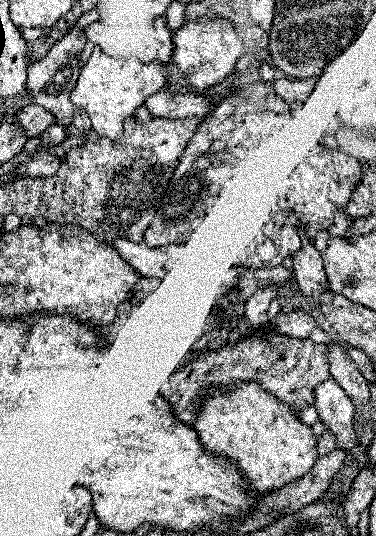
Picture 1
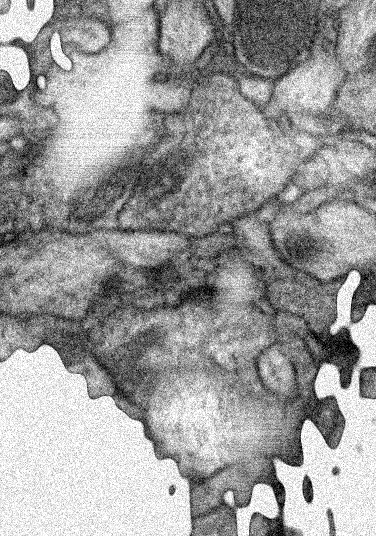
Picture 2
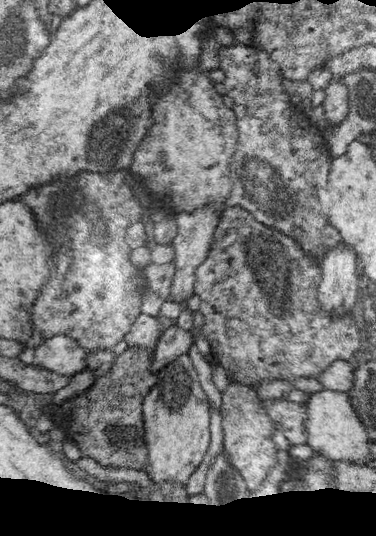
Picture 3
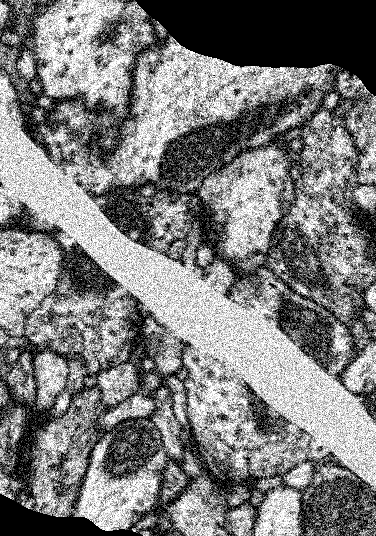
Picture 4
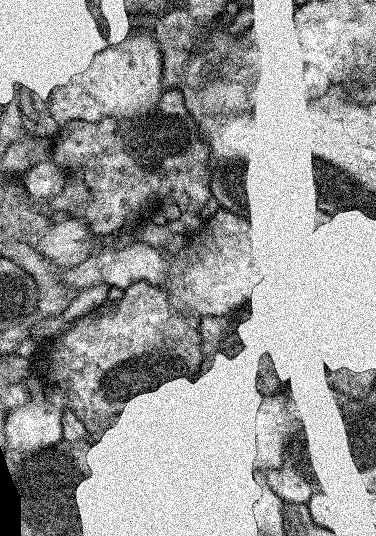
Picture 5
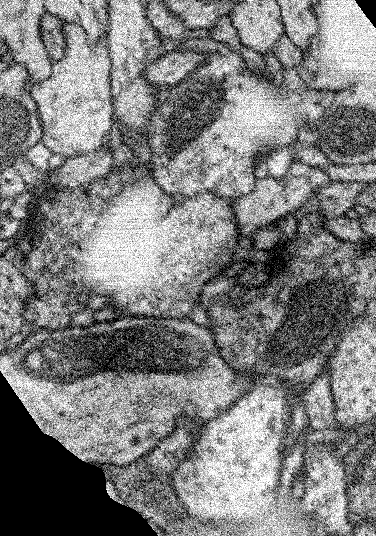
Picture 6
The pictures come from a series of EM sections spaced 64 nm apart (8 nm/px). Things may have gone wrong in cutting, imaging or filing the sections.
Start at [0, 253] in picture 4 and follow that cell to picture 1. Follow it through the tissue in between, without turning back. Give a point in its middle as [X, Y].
[242, 424]

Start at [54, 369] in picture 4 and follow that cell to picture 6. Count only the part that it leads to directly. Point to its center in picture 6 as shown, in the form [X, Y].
[374, 225]

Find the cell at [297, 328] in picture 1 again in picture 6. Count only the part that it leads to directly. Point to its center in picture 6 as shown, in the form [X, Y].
[337, 197]

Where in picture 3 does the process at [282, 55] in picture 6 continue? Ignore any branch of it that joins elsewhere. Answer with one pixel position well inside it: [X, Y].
[287, 415]

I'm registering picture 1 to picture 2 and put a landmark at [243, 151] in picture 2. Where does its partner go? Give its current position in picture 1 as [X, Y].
[298, 182]

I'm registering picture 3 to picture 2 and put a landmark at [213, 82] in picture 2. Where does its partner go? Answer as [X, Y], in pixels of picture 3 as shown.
[349, 330]

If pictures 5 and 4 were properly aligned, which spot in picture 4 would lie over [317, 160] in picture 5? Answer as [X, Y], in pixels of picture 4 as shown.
[183, 139]

